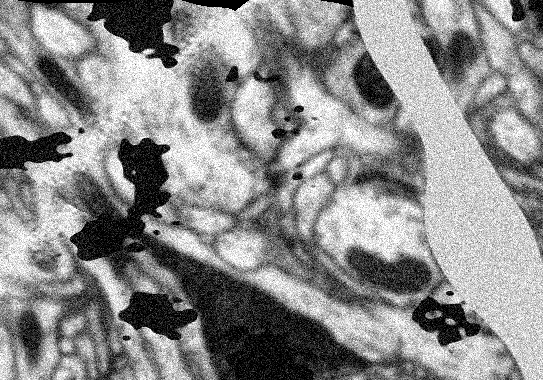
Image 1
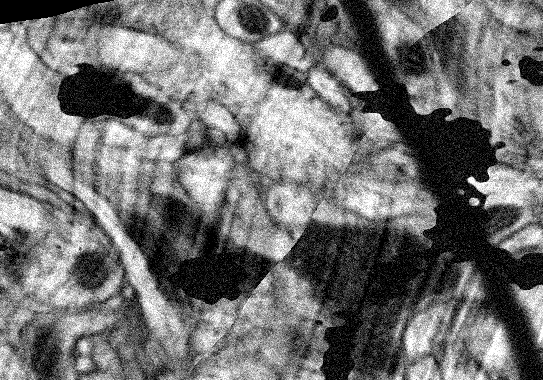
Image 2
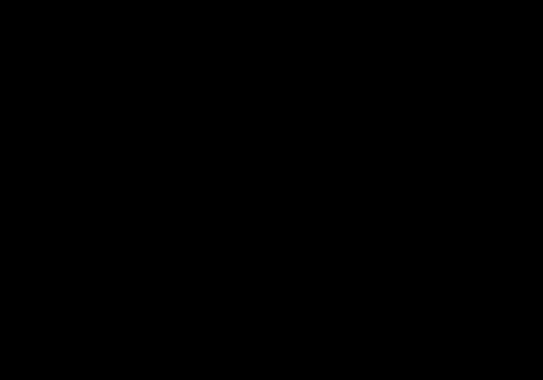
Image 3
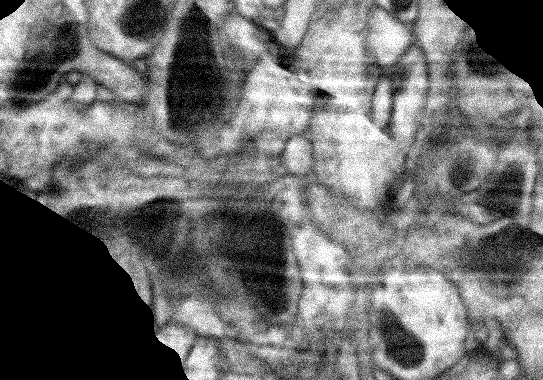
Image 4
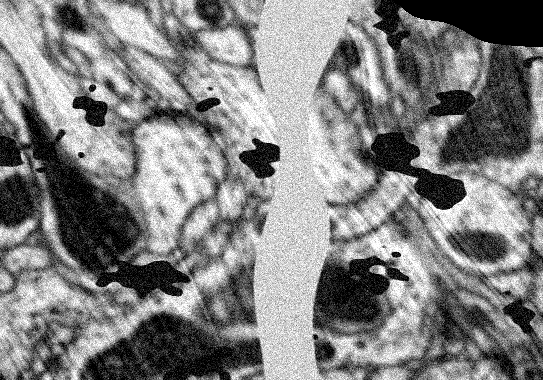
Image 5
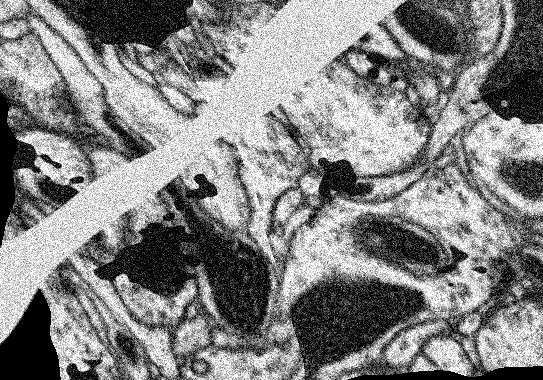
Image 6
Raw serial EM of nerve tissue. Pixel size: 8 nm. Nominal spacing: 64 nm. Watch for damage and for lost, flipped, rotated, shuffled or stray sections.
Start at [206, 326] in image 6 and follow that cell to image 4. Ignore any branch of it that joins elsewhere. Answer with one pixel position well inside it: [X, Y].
[64, 46]

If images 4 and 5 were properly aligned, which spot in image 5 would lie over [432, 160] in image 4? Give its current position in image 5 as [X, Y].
[420, 95]

